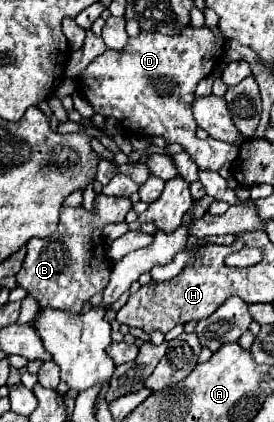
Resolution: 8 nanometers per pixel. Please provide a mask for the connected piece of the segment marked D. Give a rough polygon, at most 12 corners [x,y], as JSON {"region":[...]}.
{"region":[[140,30],[76,82],[130,134],[178,142],[218,172],[238,148],[196,138],[196,84],[222,32]]}

